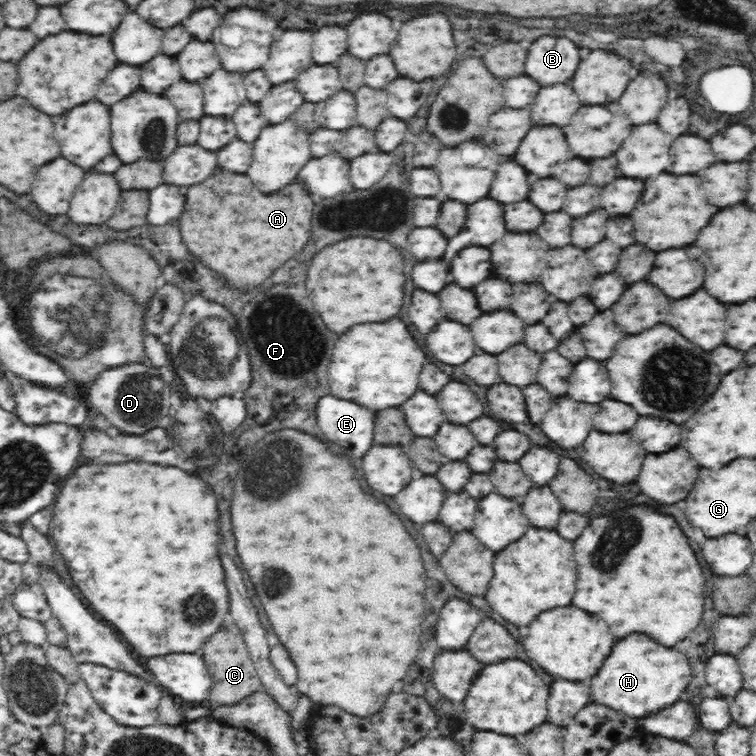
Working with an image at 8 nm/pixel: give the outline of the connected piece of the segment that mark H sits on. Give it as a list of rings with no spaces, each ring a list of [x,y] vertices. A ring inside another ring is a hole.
[[[632,634],[616,642],[616,648],[612,648],[612,654],[592,678],[592,700],[628,716],[642,718],[668,704],[674,704],[688,686],[690,678],[692,674],[688,658],[680,650],[660,646],[648,636]]]

